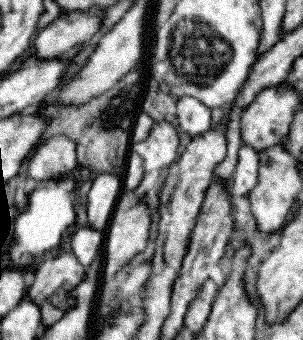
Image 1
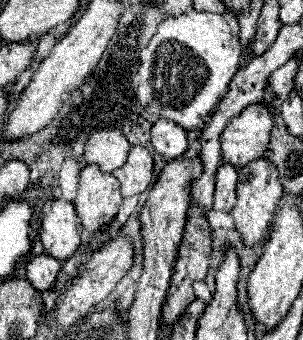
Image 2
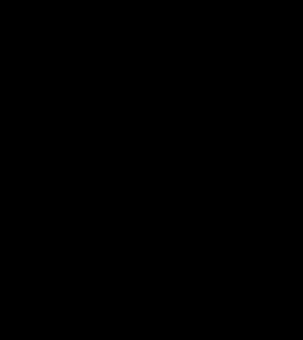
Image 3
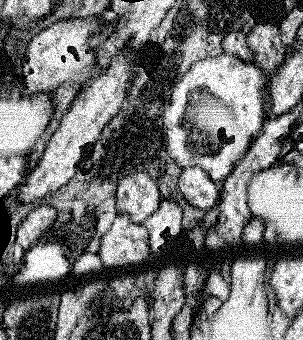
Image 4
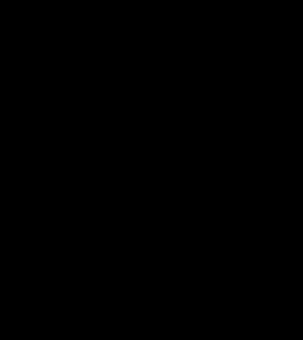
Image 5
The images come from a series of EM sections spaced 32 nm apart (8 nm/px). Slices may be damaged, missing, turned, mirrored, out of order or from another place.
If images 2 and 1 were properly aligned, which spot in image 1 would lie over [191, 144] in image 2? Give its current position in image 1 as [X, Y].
[214, 124]

